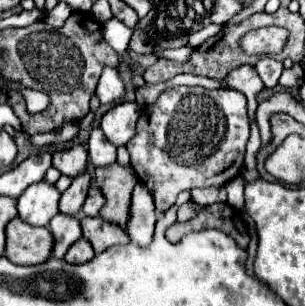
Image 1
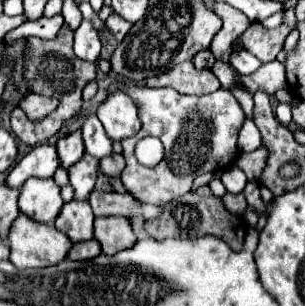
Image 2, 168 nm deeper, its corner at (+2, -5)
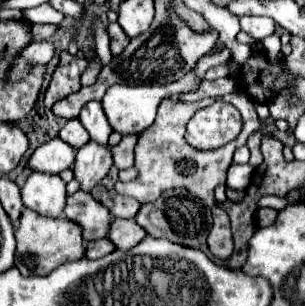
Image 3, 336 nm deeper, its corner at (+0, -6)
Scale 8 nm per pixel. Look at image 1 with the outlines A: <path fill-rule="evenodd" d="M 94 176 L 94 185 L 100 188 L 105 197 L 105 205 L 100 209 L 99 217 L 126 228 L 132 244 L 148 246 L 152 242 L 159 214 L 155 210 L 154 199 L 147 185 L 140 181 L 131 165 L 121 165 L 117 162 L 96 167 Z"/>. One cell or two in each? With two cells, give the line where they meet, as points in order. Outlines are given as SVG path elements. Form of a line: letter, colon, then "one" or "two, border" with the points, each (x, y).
A: two, border (140, 181), (131, 191), (129, 216), (125, 227)

